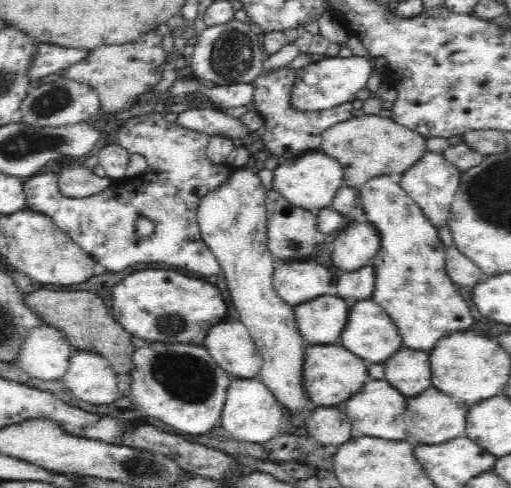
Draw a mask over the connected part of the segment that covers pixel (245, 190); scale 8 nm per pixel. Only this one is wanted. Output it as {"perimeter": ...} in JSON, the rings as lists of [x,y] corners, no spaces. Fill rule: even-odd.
{"perimeter":[[[236,168],[231,178],[223,181],[214,192],[205,196],[199,204],[196,219],[197,227],[209,251],[215,256],[219,263],[221,274],[225,276],[225,286],[227,286],[231,300],[233,301],[235,312],[239,315],[236,319],[241,322],[249,331],[249,336],[253,339],[255,348],[262,358],[262,367],[259,379],[275,395],[275,398],[285,408],[287,417],[295,412],[299,412],[307,402],[309,397],[301,386],[301,366],[303,366],[303,350],[305,342],[299,335],[294,320],[293,306],[289,306],[278,294],[273,286],[273,255],[268,250],[267,217],[266,217],[266,197],[268,191],[262,186],[257,175],[251,170]]]}

